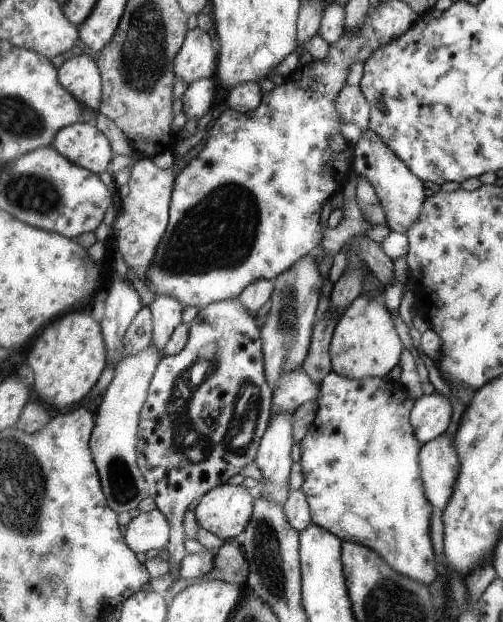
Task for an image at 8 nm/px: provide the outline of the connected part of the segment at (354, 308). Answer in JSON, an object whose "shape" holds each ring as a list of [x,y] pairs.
{"shape":[[[360,292],[341,313],[328,348],[332,372],[351,380],[381,378],[398,363],[402,353],[398,331],[394,331],[395,323],[390,311],[376,300]]]}

